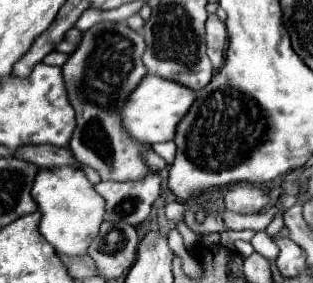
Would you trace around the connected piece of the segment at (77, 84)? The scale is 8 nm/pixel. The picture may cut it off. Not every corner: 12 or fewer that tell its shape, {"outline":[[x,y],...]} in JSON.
{"outline":[[103,21],[63,71],[69,149],[103,181],[149,169],[119,107],[145,77],[143,35]]}

